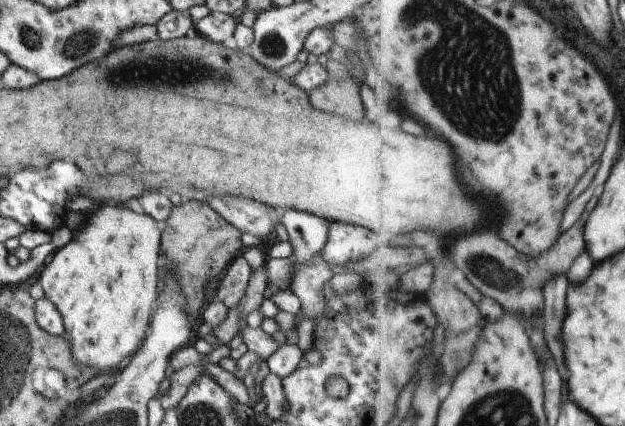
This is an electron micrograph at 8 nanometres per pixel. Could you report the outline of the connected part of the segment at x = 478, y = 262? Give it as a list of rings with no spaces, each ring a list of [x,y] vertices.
[[[573,224],[548,250],[548,254],[539,254],[536,258],[532,258],[529,255],[520,254],[520,251],[512,244],[508,244],[494,228],[481,227],[458,239],[452,246],[452,252],[457,268],[481,292],[482,296],[493,298],[508,312],[514,312],[530,322],[545,310],[544,284],[550,278],[558,274],[566,274],[572,268],[576,258],[587,250],[587,242],[584,240],[584,226]]]

